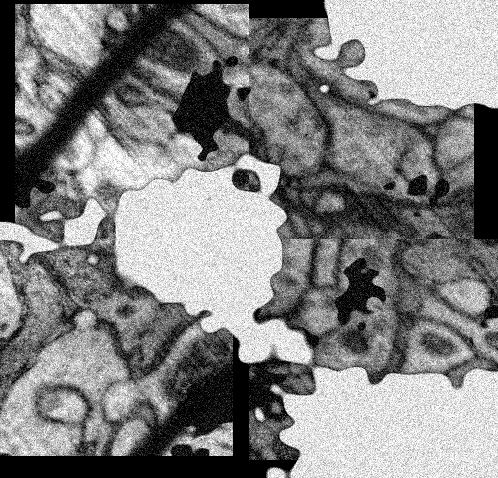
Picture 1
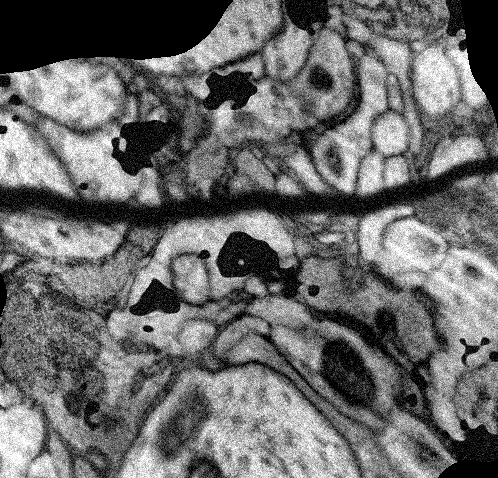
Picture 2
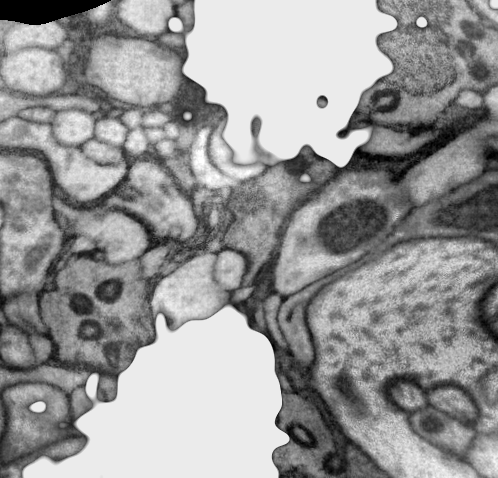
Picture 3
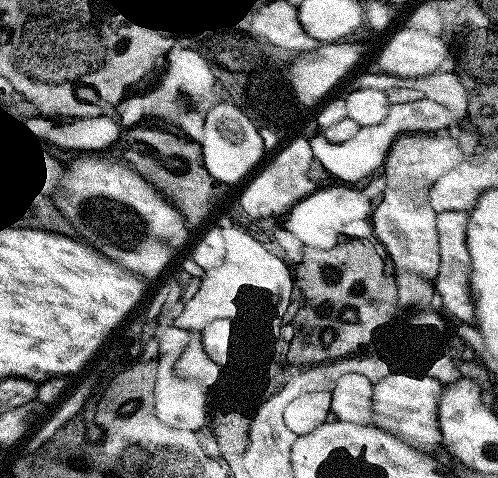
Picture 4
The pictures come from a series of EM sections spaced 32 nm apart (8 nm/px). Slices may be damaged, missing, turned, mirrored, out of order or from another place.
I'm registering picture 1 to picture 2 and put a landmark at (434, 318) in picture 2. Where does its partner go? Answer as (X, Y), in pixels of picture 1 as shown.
(142, 145)

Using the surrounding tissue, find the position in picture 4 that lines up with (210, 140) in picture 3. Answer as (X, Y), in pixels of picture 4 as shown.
(262, 143)

